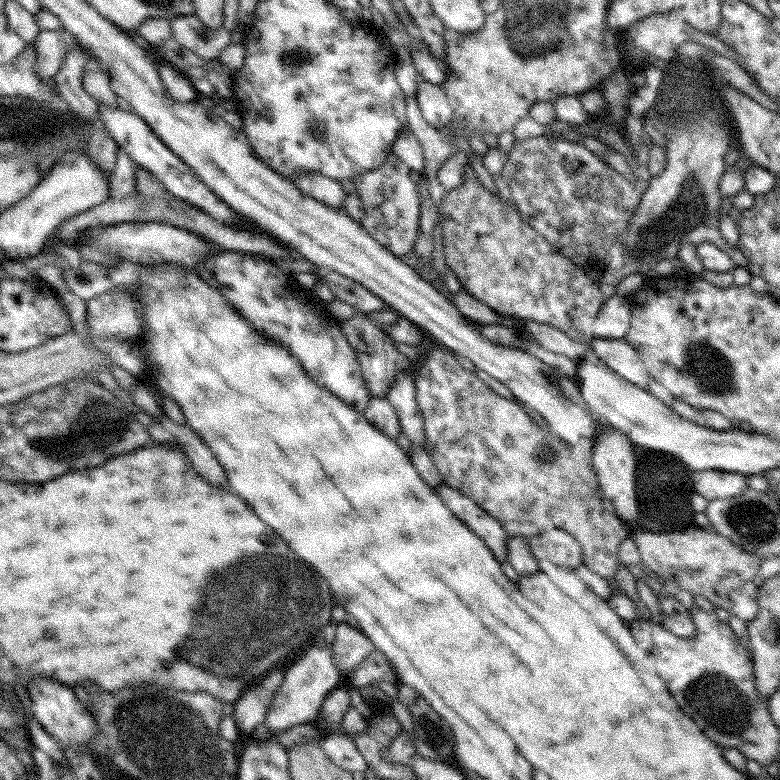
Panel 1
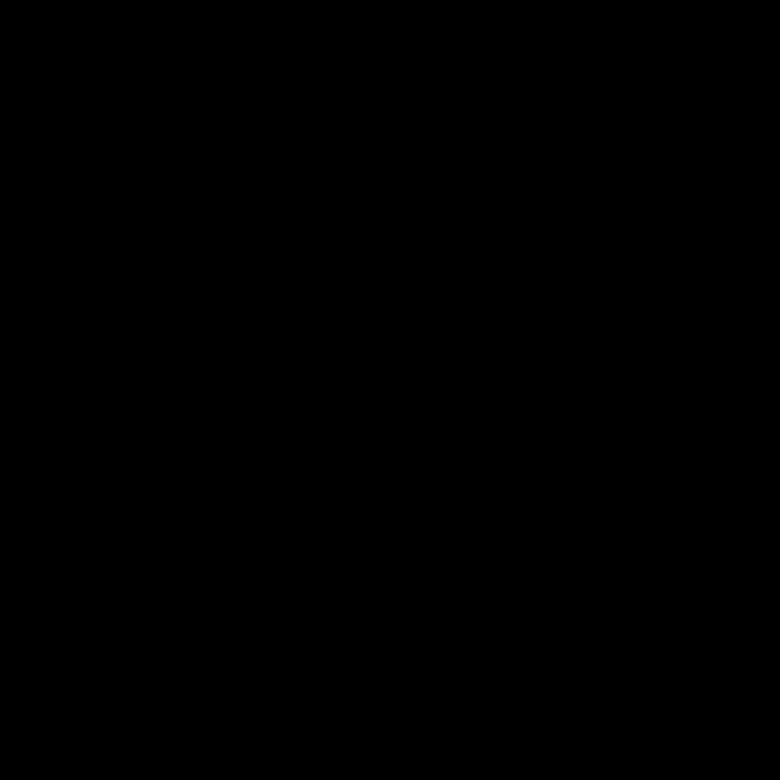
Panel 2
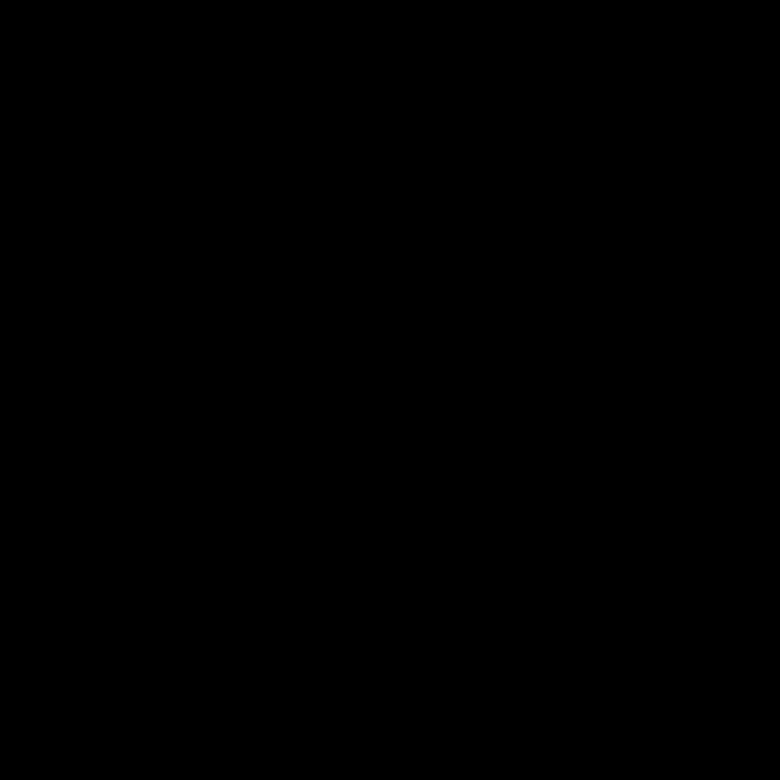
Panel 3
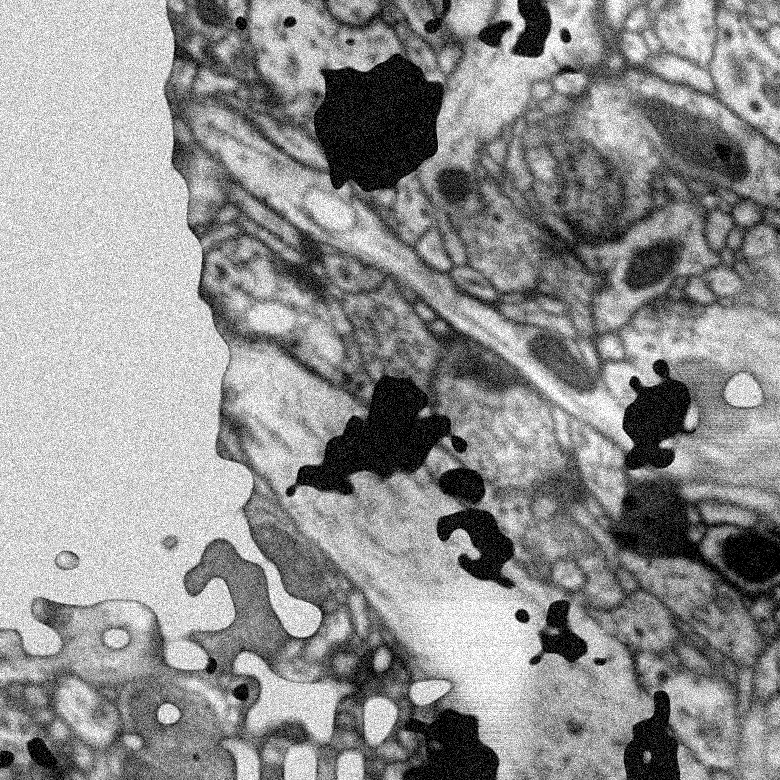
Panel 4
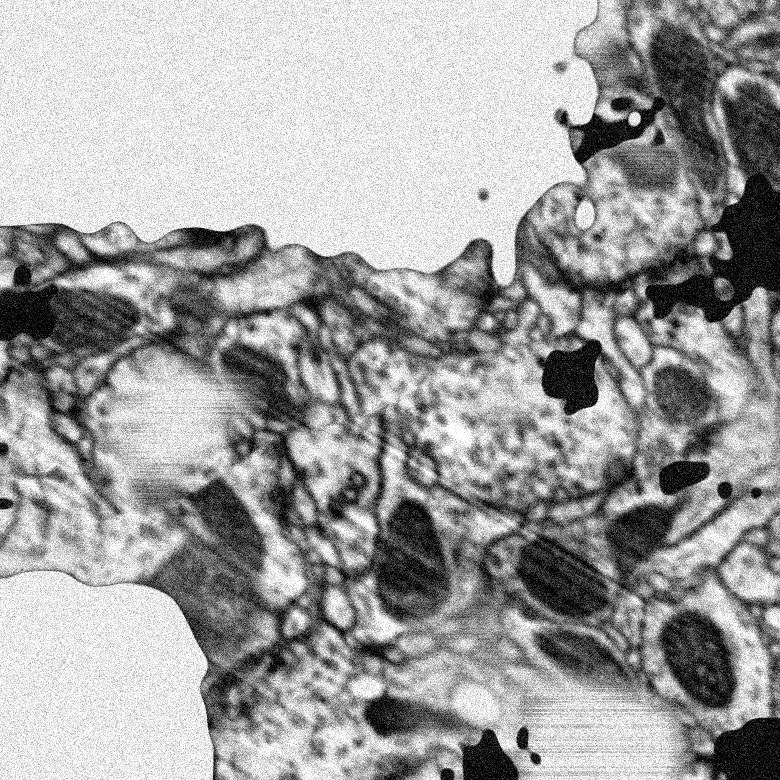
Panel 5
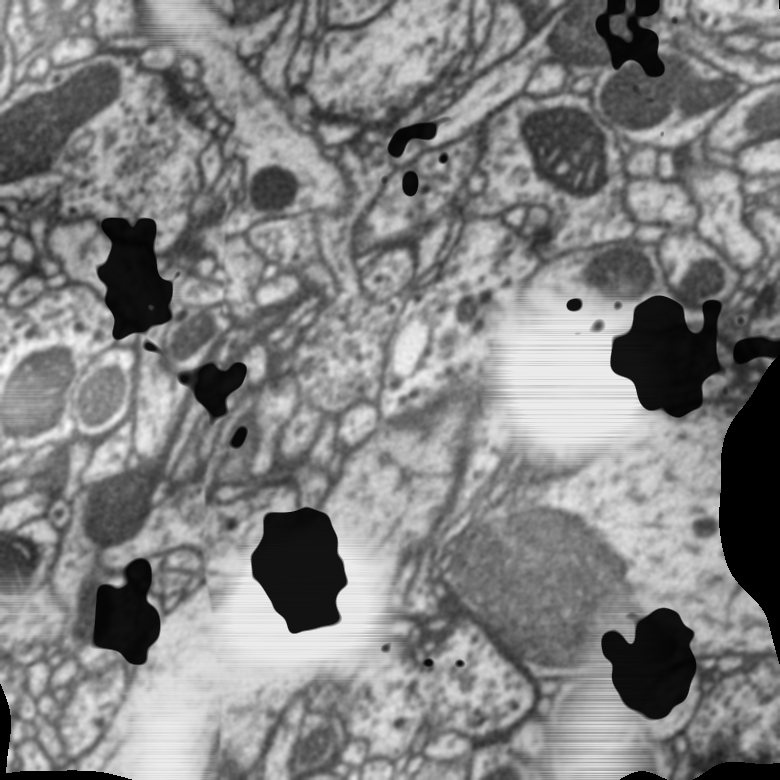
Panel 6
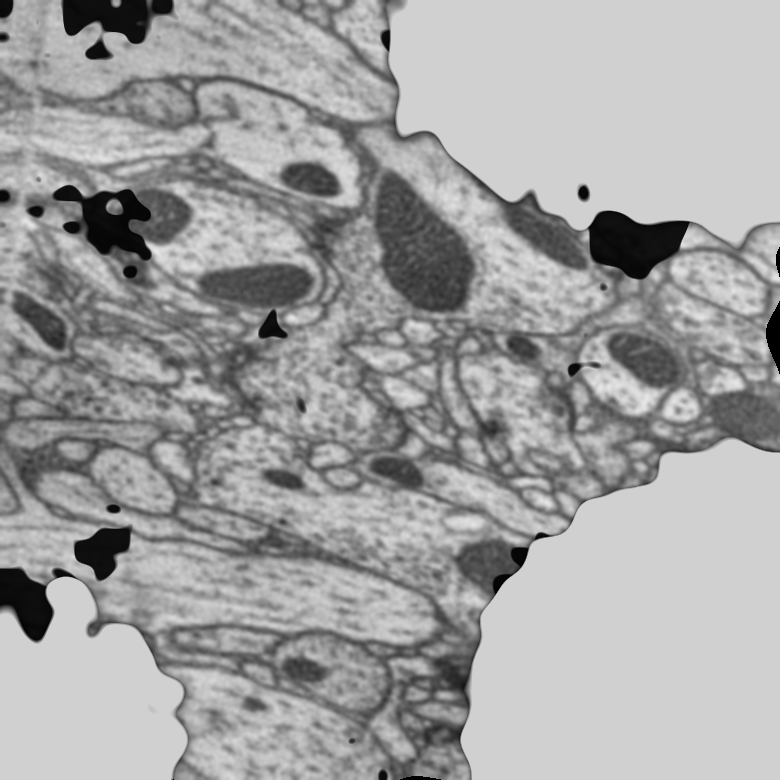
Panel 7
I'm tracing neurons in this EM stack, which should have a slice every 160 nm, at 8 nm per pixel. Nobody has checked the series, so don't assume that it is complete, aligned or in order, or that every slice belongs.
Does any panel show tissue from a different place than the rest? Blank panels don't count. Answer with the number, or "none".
7

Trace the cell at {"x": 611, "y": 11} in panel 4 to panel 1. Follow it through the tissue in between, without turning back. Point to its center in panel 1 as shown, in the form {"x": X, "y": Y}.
{"x": 625, "y": 11}

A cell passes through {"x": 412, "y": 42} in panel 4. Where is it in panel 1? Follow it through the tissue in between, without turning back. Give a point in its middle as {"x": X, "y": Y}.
{"x": 431, "y": 100}

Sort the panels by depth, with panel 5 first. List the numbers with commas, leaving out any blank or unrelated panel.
5, 6, 4, 1

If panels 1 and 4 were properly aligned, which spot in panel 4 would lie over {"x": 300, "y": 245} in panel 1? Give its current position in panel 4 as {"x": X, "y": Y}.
{"x": 305, "y": 222}

